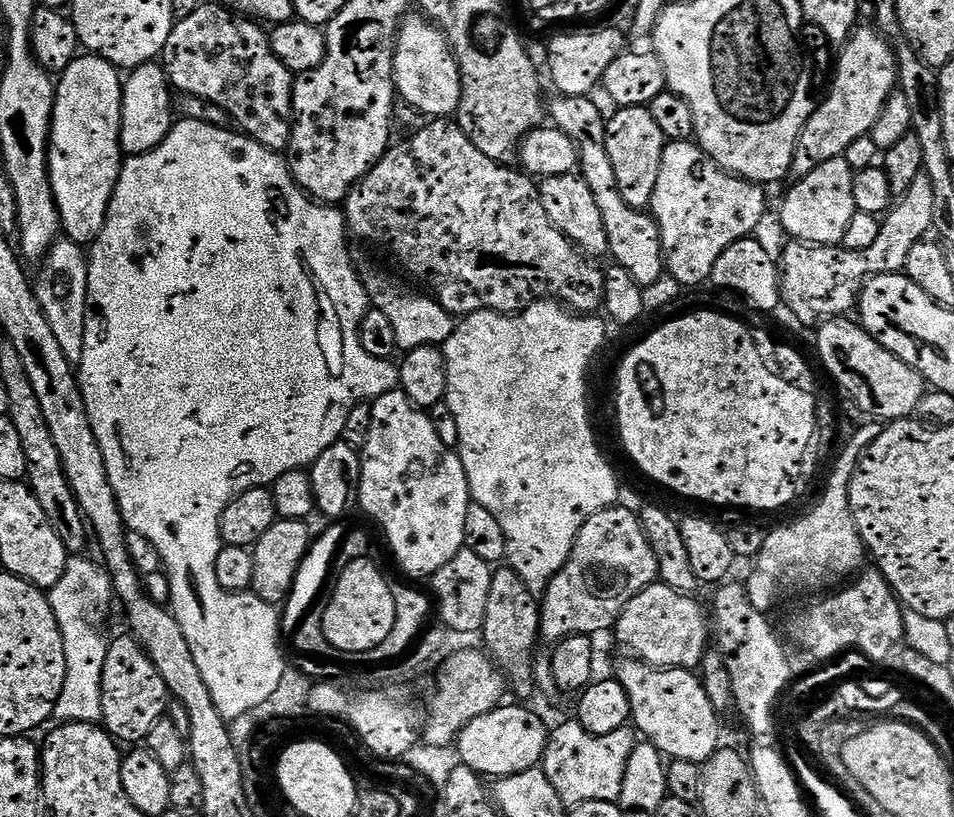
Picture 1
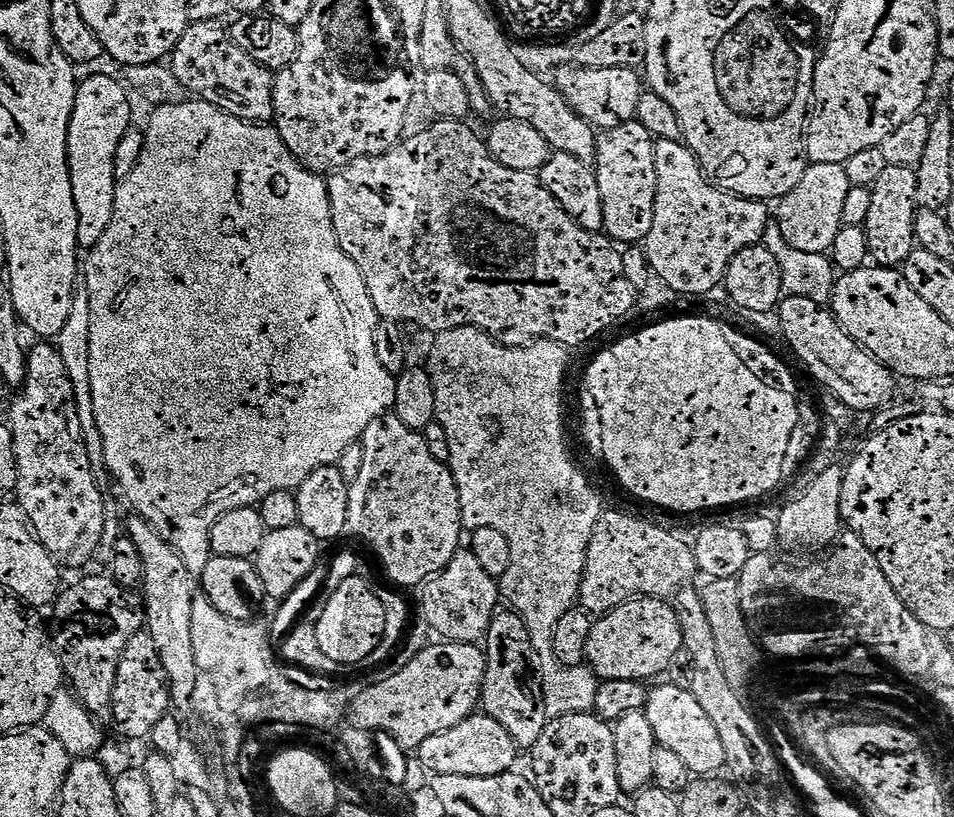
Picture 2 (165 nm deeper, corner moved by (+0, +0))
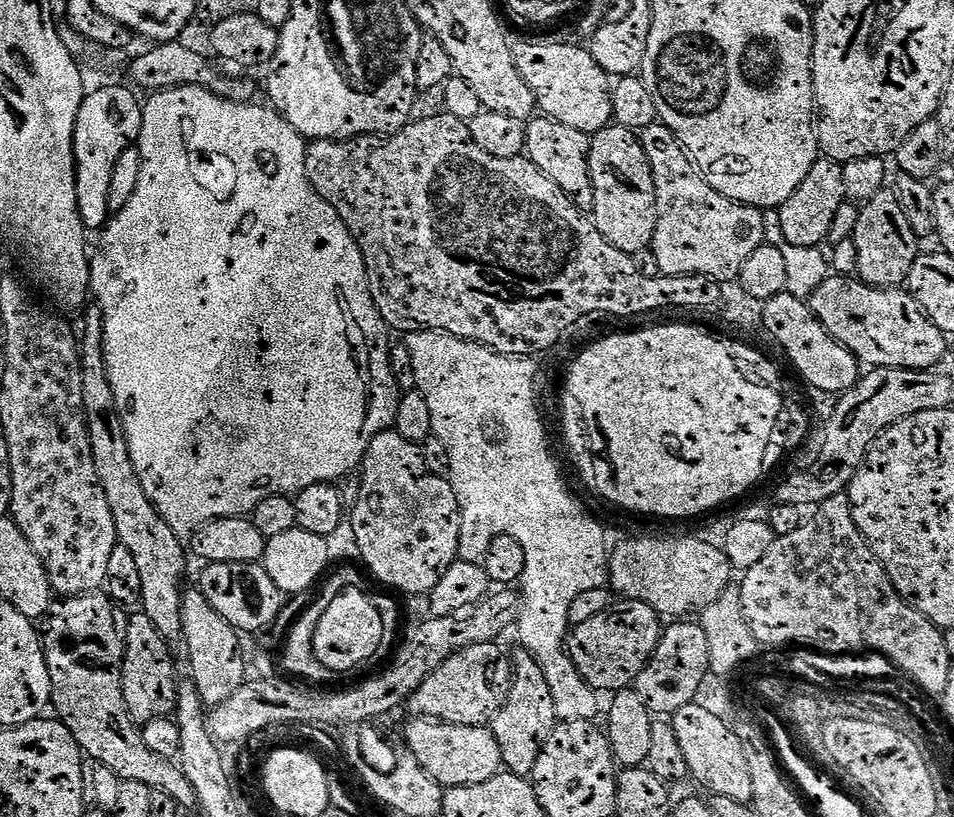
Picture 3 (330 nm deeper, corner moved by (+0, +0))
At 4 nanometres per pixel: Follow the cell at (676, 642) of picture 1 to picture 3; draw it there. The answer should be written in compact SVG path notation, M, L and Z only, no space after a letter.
M622 600L574 626L566 647L583 680L597 692L612 694L629 689L635 683L657 648L661 631L661 617L652 607L637 600Z

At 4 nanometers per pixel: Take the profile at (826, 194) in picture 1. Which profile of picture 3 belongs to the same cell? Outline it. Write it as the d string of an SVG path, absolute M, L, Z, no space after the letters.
M817 159L810 174L802 178L802 186L798 186L798 190L794 190L794 194L790 194L790 198L780 205L782 234L791 246L820 248L822 242L829 239L834 216L838 208L846 203L843 168L844 165L837 160Z

